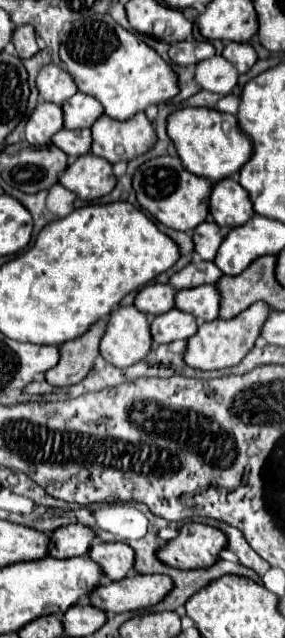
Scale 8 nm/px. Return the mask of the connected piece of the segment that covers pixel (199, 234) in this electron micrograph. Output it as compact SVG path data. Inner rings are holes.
M207 220L203 224L199 224L199 228L193 230L193 242L195 242L195 252L203 258L203 260L213 260L217 256L217 250L223 242L223 232L221 228Z

